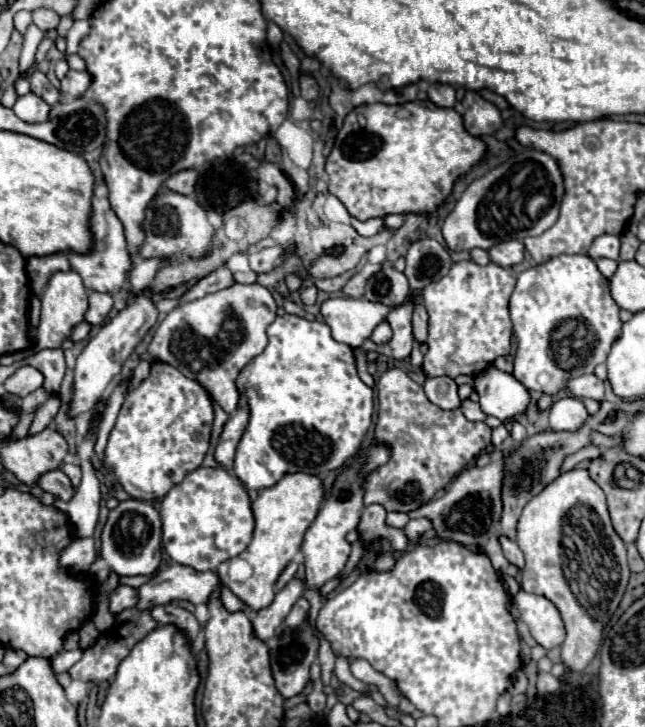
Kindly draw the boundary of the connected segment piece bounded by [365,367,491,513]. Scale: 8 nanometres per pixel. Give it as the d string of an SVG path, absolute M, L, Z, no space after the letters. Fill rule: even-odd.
M387 369L379 379L379 419L375 427L375 441L391 443L393 455L387 465L379 471L371 473L365 481L365 505L383 503L387 511L403 511L409 513L419 505L433 499L435 491L443 489L465 465L469 465L479 453L489 449L491 445L491 429L483 421L469 421L461 413L461 409L445 411L431 403L421 385L417 385L409 375L401 369Z

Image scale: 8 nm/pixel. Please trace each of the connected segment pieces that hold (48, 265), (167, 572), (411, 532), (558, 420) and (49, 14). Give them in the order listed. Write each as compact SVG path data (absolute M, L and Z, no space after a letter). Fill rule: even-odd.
M53 253L53 255L43 255L43 257L29 257L27 259L27 277L29 285L35 295L43 293L43 287L47 285L47 279L55 271L69 271L71 265L67 261L65 253Z
M173 563L169 567L163 567L155 579L139 587L137 607L147 607L151 599L155 599L155 605L165 605L177 599L187 599L197 605L207 599L207 591L211 591L215 583L219 583L215 571L201 573L191 567Z
M427 517L411 519L411 521L405 525L405 531L407 531L407 537L409 537L411 541L415 541L419 535L425 535L425 533L431 533L431 535L433 535L433 523L431 523L431 519L427 519Z
M573 397L559 399L549 411L549 425L553 431L577 431L585 425L589 413L585 405Z
M35 9L33 11L33 23L41 29L41 31L47 31L47 29L55 29L59 25L59 15L51 9Z

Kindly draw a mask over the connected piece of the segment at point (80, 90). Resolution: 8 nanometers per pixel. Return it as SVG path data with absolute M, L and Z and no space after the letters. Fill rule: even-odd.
M69 71L61 79L61 93L69 95L69 97L81 97L89 85L91 85L91 75L87 75L87 71L85 73Z

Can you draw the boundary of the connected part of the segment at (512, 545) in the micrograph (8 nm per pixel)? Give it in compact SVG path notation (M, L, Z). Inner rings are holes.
M499 535L499 543L501 543L503 555L507 557L507 561L509 561L509 563L513 563L513 565L517 565L517 567L521 569L525 561L523 561L523 551L519 549L519 545L517 545L513 539L505 537L505 535Z

